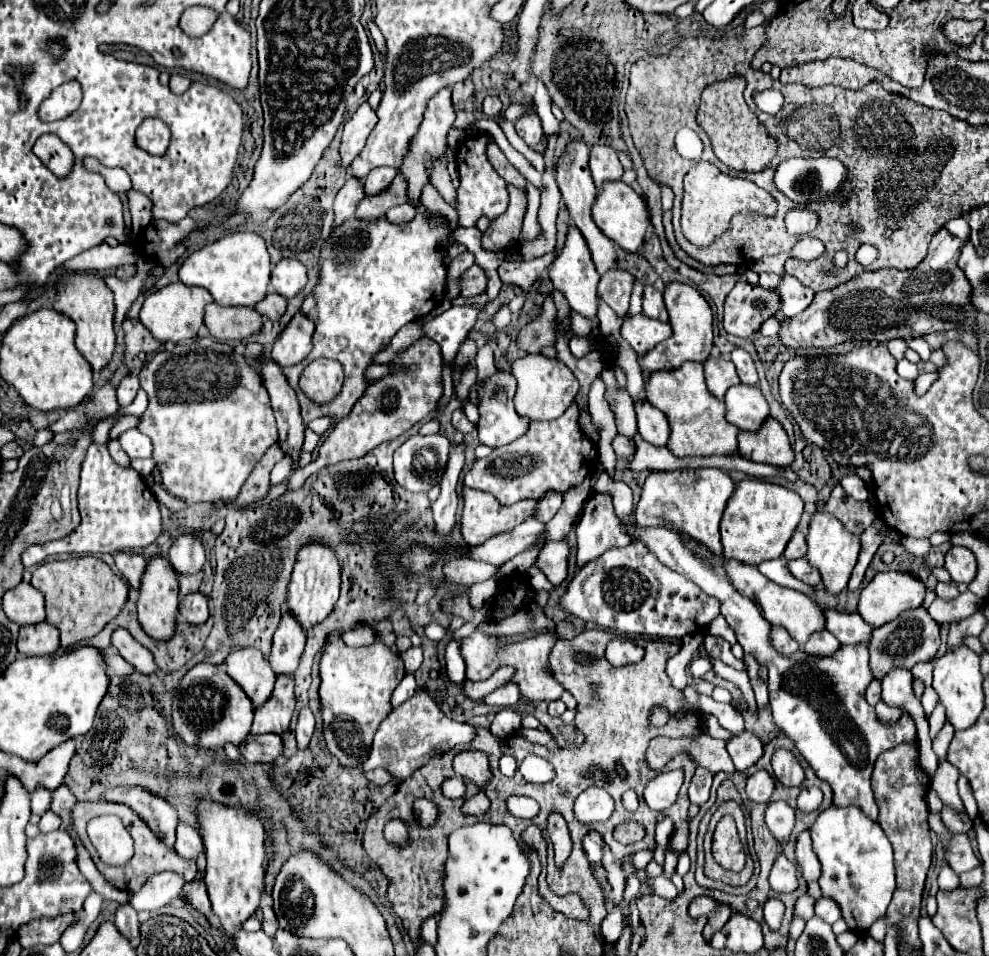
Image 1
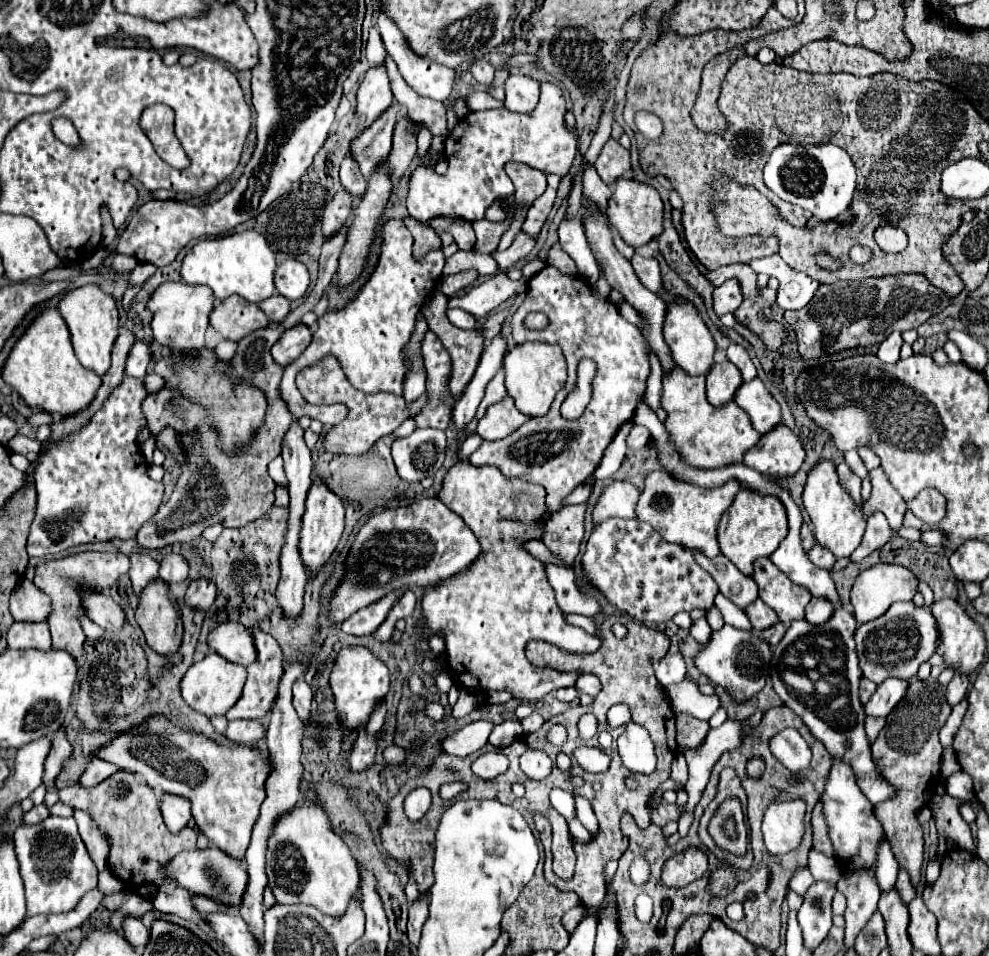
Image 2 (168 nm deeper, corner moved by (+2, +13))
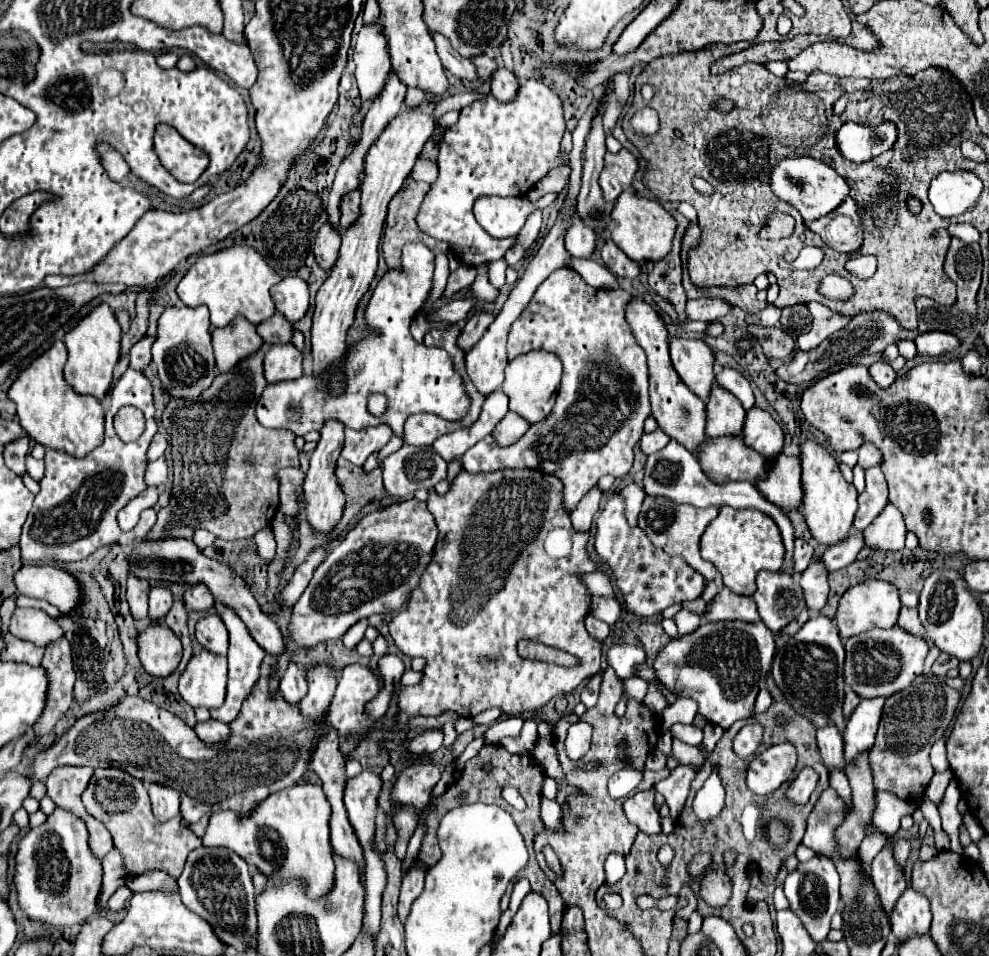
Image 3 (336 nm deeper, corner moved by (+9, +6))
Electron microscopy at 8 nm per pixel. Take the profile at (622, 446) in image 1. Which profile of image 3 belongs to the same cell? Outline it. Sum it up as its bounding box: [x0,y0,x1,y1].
[639,430,669,454]

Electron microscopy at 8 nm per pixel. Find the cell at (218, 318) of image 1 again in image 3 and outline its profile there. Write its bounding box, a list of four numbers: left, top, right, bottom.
[211,316,263,372]

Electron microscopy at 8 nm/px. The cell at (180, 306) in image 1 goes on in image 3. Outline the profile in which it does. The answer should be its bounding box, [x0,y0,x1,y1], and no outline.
[151,306,215,396]

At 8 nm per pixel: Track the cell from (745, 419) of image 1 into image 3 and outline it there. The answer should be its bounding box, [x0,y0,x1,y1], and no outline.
[743,406,783,460]

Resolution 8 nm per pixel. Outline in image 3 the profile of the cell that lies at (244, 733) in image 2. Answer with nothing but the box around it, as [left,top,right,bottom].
[195,720,231,744]

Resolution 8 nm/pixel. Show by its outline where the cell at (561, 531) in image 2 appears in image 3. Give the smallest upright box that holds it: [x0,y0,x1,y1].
[571,488,601,532]

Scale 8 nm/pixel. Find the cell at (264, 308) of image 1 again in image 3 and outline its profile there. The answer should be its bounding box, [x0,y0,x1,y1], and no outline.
[257,312,293,344]

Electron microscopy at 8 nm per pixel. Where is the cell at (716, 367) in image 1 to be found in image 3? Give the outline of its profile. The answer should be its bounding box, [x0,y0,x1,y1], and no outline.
[705,384,745,436]

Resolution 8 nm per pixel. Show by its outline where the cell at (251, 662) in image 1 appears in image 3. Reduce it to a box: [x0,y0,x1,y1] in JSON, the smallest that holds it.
[195,616,229,656]

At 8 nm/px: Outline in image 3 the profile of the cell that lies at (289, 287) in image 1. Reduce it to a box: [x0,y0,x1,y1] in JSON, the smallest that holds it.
[271,276,309,322]

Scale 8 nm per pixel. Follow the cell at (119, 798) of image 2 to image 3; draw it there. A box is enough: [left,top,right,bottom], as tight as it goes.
[81,768,201,876]

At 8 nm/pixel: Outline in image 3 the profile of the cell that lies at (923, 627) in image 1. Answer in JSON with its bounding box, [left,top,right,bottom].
[845,624,929,698]

